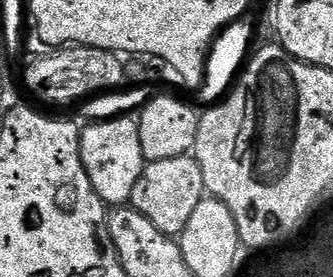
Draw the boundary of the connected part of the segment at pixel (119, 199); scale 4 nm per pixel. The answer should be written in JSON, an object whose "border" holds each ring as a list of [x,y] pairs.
{"border":[[[132,115],[86,123],[81,130],[81,157],[95,194],[106,206],[125,206],[132,201],[135,182],[139,182],[147,163],[139,142],[139,126]]]}

